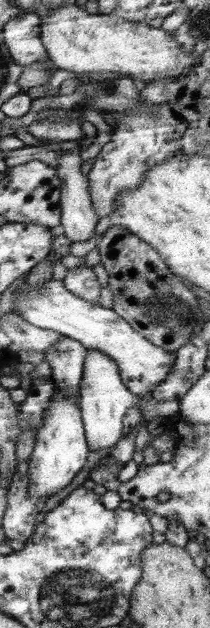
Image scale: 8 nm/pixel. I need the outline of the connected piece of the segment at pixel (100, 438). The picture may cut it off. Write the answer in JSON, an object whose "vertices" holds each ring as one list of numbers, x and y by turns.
{"vertices":[[87,350,84,361,84,378,81,379,79,391,79,407,83,416,84,430,86,431,88,446,91,451,117,444,123,429,123,417,132,407,139,406,143,423,150,422,157,415,173,416,180,411,178,401,153,401,149,398,138,399,129,392,127,385,120,375,120,369,109,355,101,351]]}

